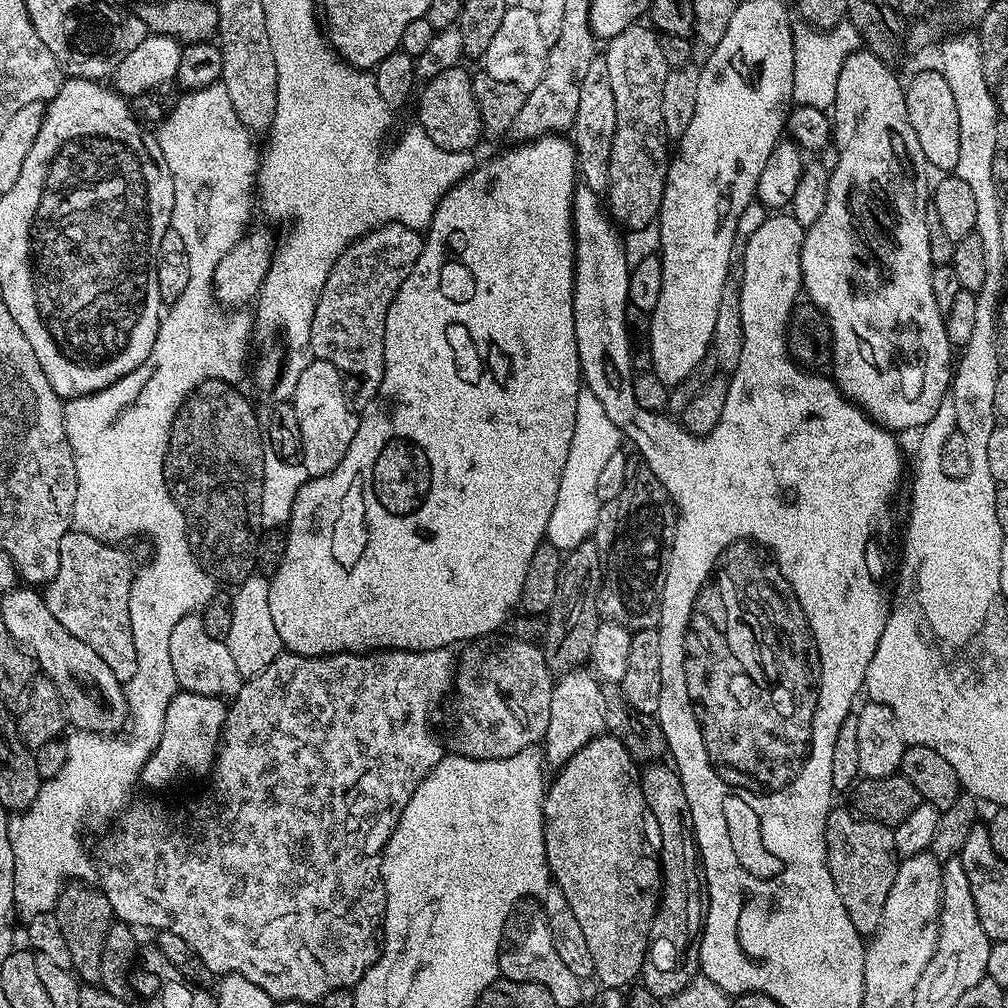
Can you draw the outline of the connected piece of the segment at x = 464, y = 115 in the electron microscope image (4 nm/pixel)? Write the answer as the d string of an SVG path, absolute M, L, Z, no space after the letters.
M457 66L450 70L442 70L432 80L427 81L419 89L416 104L416 116L419 127L442 150L447 152L466 152L475 149L475 144L482 140L480 127L480 107L472 97L472 76Z

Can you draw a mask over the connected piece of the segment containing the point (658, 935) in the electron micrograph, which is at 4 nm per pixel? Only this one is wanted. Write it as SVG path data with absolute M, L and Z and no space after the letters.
M649 763L641 771L640 785L642 786L642 794L646 798L646 806L650 806L654 818L658 822L658 830L660 831L660 863L658 872L662 877L659 881L658 899L655 902L656 913L652 916L652 925L648 935L648 949L644 955L642 986L646 990L650 990L650 994L661 998L671 998L677 996L698 974L695 967L692 967L693 969L688 968L688 960L684 957L688 952L688 939L692 936L691 930L688 929L688 867L691 866L692 860L694 864L696 834L692 830L690 802L686 802L686 790L682 786L682 778L677 774L675 767L671 763Z

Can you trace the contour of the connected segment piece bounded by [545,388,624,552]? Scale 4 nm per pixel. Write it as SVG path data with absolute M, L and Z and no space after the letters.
M587 388L581 389L570 453L563 467L562 479L558 484L558 497L555 498L554 510L551 511L545 532L547 543L554 545L561 552L569 552L593 537L602 508L597 492L599 475L602 474L607 460L621 449L623 440L623 433L617 424L612 423L606 416L598 398Z

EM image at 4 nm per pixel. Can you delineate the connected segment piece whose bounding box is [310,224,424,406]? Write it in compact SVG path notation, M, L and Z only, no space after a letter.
M381 224L372 231L365 233L364 236L358 237L348 249L338 258L338 262L334 262L334 266L330 270L330 278L326 278L326 286L322 286L322 294L318 298L318 306L314 306L314 322L310 322L310 348L315 359L330 362L337 368L349 381L356 383L356 396L354 392L354 400L357 405L363 406L369 400L374 399L377 390L382 386L382 378L384 377L384 331L386 330L386 314L390 302L398 294L398 290L402 286L402 282L412 272L412 267L416 264L418 254L422 250L424 241L421 233L414 228L407 228L402 224Z

